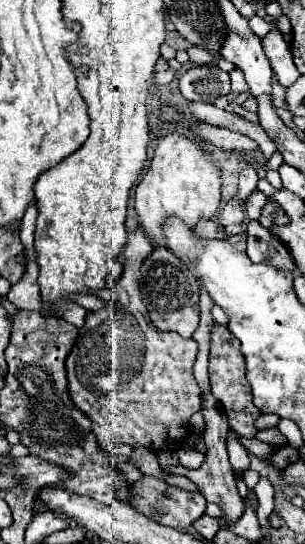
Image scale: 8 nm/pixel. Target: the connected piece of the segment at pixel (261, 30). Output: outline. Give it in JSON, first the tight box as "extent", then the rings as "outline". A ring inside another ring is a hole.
{"extent":[248,16,274,38],"outline":[[[252,16],[252,18],[248,20],[248,26],[250,26],[250,30],[252,30],[258,38],[266,36],[266,34],[274,28],[274,24],[272,24],[272,22],[266,22],[266,20],[264,20],[264,18],[260,18],[260,16]]]}

